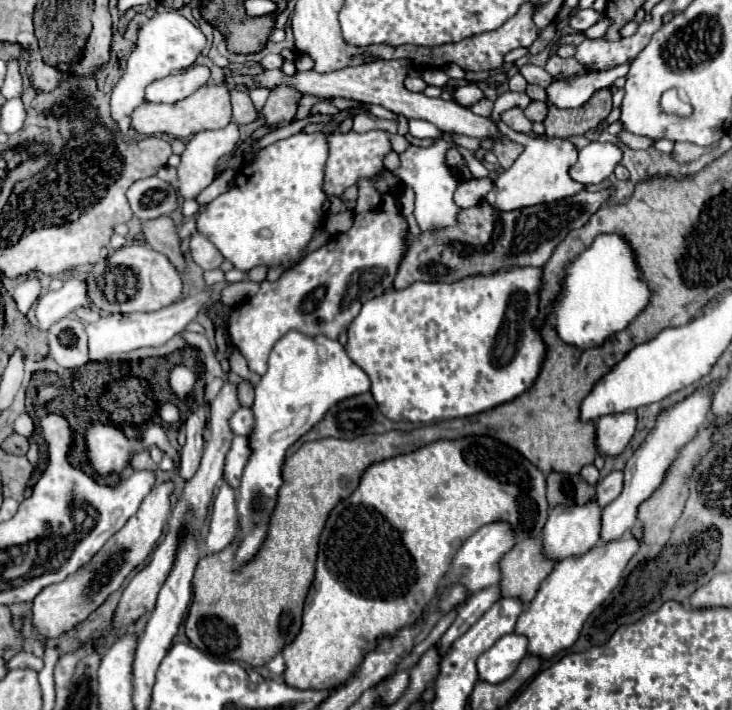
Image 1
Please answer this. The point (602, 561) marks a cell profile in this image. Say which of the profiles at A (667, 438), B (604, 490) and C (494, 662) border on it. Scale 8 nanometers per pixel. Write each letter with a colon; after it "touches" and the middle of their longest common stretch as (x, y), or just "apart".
A: touches (616, 539)
B: apart
C: touches (525, 637)

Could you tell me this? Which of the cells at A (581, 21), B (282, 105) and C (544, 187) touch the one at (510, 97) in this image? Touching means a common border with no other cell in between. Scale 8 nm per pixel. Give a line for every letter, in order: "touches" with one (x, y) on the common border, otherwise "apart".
A: apart
B: touches (290, 86)
C: touches (496, 127)

